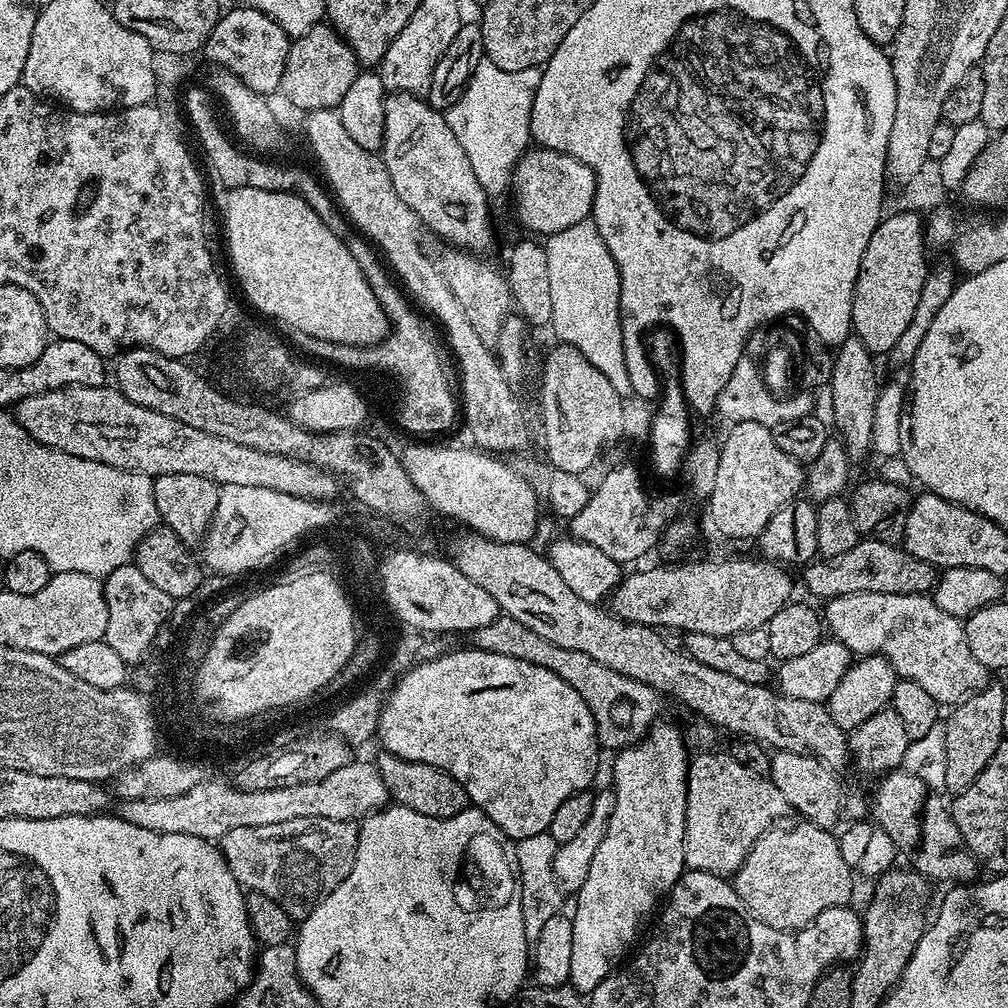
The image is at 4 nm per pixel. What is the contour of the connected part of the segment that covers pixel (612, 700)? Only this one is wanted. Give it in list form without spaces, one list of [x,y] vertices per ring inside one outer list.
[[[506,615],[497,616],[488,626],[482,626],[470,633],[471,647],[486,650],[490,654],[506,654],[506,658],[518,658],[518,662],[530,662],[534,666],[542,666],[542,670],[550,670],[550,674],[558,674],[562,682],[574,686],[582,696],[582,702],[590,708],[593,724],[596,727],[596,743],[601,749],[619,750],[632,744],[639,744],[648,734],[649,728],[657,723],[662,697],[646,682],[638,682],[634,678],[626,678],[626,674],[618,674],[618,670],[610,670],[610,666],[602,666],[602,662],[594,662],[590,654],[582,654],[582,650],[566,650],[562,646],[554,646],[554,642],[546,642],[542,634],[534,634],[530,626],[522,626],[514,618]]]

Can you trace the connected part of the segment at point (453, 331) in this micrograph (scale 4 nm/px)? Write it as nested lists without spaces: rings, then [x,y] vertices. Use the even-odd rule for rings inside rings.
[[[323,108],[307,113],[303,119],[304,136],[324,171],[323,179],[337,205],[349,221],[375,245],[395,279],[402,285],[403,291],[411,299],[413,296],[417,300],[415,303],[435,321],[446,341],[451,359],[452,356],[456,359],[456,368],[460,371],[458,392],[462,397],[462,420],[468,423],[468,432],[473,440],[471,443],[489,454],[522,451],[528,444],[528,420],[516,397],[517,389],[504,377],[495,351],[484,344],[482,338],[478,338],[474,326],[470,326],[458,298],[454,298],[450,286],[446,286],[446,278],[440,272],[439,263],[424,253],[420,245],[421,222],[414,210],[410,210],[410,206],[406,206],[406,202],[394,194],[394,182],[390,182],[390,174],[383,159],[377,153],[358,146],[346,134],[339,111]]]

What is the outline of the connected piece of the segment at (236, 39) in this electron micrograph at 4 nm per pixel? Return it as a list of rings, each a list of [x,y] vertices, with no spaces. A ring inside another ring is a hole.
[[[237,6],[221,15],[220,21],[210,30],[202,52],[213,60],[216,68],[225,68],[233,72],[250,90],[261,94],[275,93],[282,82],[286,70],[286,54],[290,37],[284,33],[282,26],[274,22],[262,10]]]

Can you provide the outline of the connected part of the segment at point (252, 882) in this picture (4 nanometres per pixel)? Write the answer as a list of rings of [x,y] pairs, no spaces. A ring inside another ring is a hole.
[[[290,818],[290,822],[274,822],[274,826],[234,826],[234,830],[226,830],[226,834],[218,842],[218,847],[220,853],[226,858],[230,870],[234,874],[236,881],[240,883],[241,888],[248,892],[266,894],[266,898],[274,898],[274,902],[278,902],[278,906],[282,906],[282,910],[286,910],[286,914],[290,914],[293,921],[299,922],[310,914],[310,910],[314,910],[314,906],[321,904],[342,883],[346,878],[346,874],[350,874],[350,870],[356,861],[356,851],[358,850],[358,828],[351,820]]]

